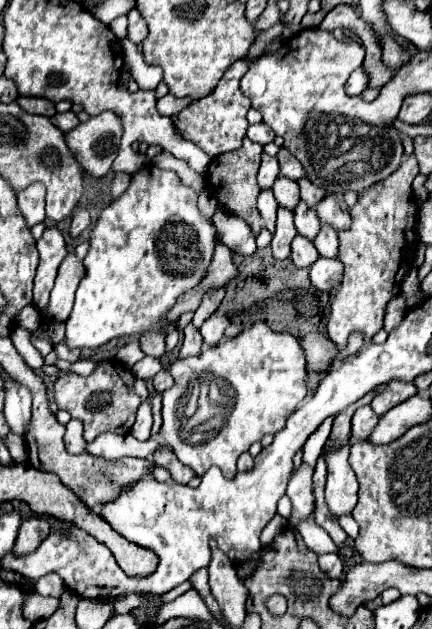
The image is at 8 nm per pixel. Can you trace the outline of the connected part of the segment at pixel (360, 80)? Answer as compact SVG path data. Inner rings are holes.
M358 68L358 70L354 70L354 72L350 74L350 78L348 78L348 82L346 82L346 92L348 92L350 96L360 96L360 94L368 88L368 82L370 82L370 78L368 78L368 74L364 72L364 68Z

